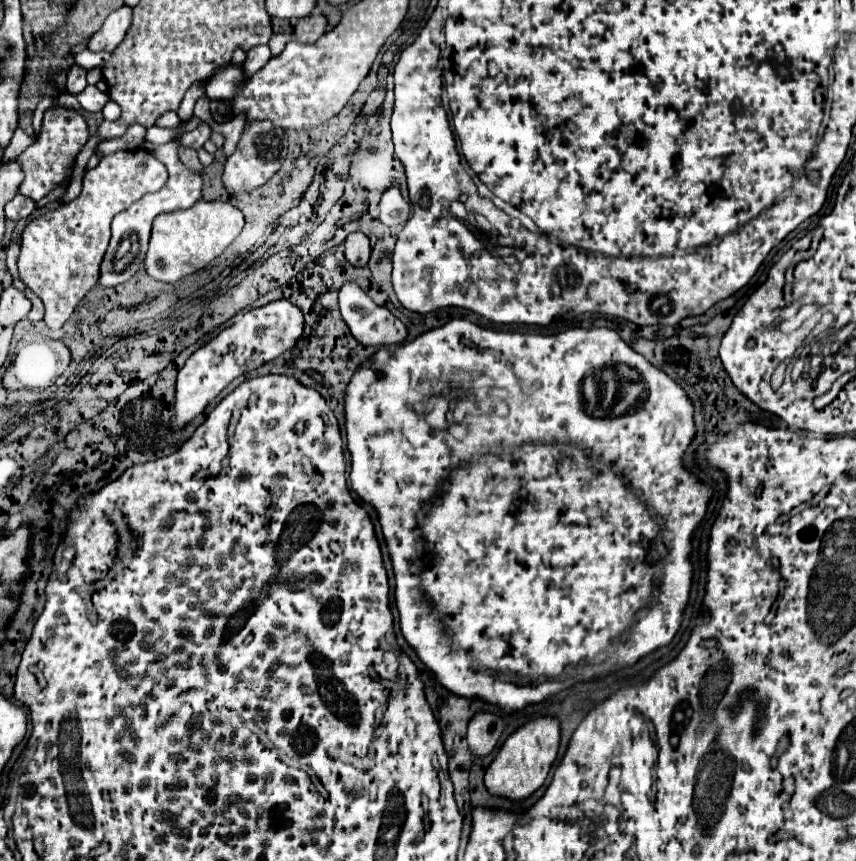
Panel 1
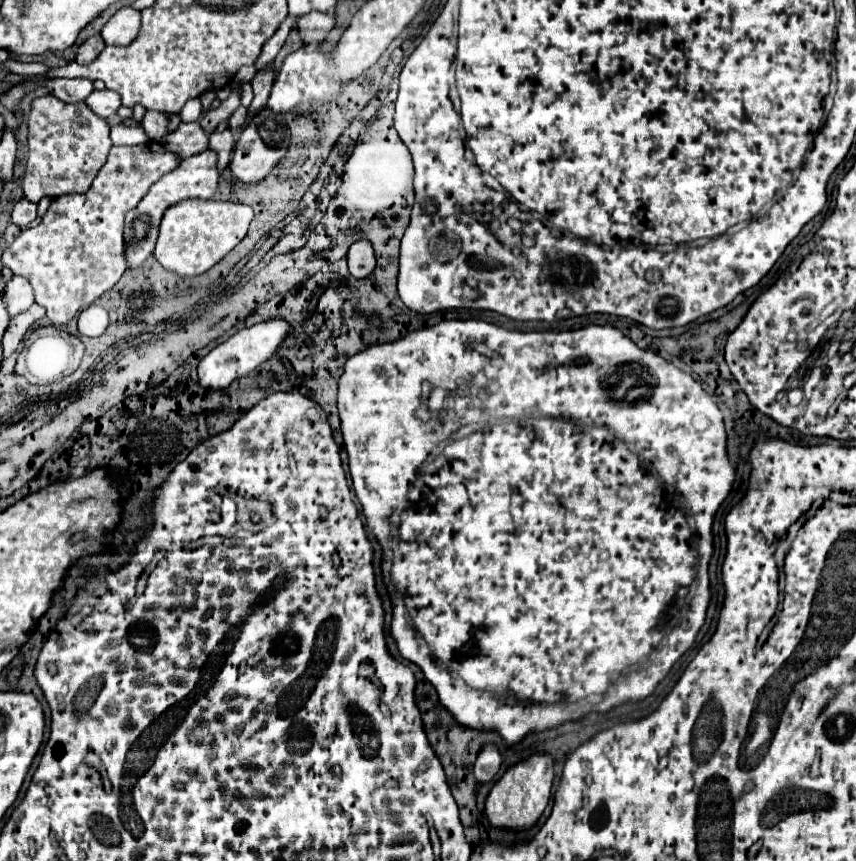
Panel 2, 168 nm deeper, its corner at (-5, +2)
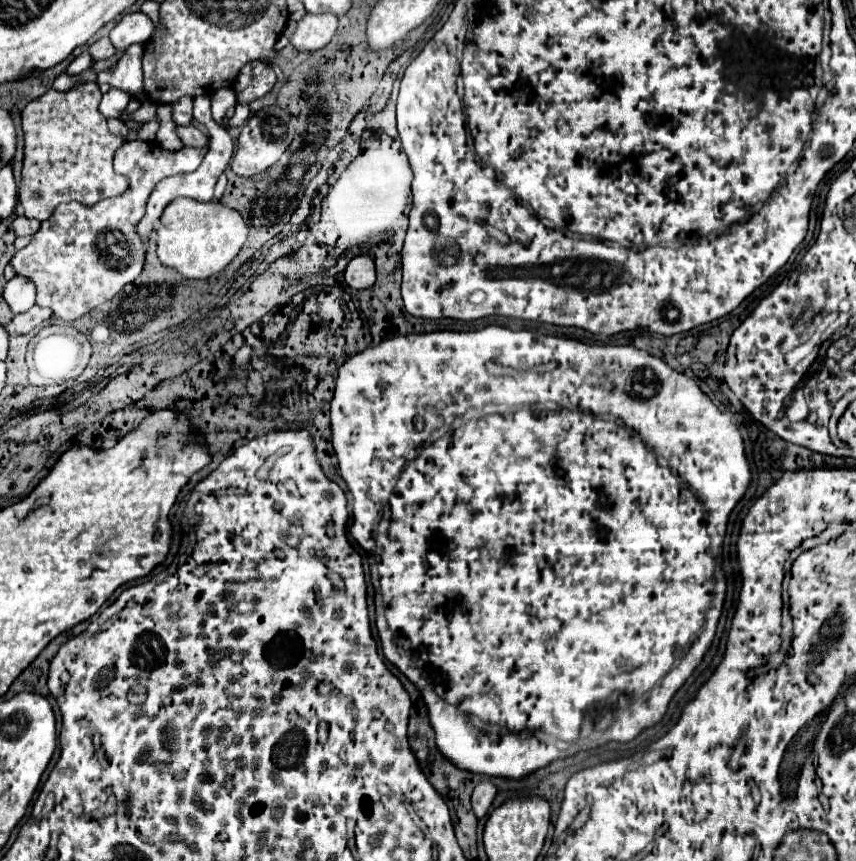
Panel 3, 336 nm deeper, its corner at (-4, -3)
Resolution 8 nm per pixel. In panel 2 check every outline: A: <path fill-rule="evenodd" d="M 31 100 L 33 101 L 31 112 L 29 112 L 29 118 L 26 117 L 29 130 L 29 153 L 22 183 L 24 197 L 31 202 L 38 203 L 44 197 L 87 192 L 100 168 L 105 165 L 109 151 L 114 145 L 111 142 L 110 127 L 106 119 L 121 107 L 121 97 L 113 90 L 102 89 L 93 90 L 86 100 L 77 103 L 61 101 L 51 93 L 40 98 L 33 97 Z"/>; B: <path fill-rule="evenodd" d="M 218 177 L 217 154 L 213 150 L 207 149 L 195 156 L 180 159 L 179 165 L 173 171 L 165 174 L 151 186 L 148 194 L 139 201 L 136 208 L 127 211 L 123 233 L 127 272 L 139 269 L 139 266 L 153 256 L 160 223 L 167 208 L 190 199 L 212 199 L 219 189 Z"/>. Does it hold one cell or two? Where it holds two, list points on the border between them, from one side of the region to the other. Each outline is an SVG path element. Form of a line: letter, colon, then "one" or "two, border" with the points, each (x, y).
A: two, border (84, 101), (96, 115), (105, 119)
B: one

